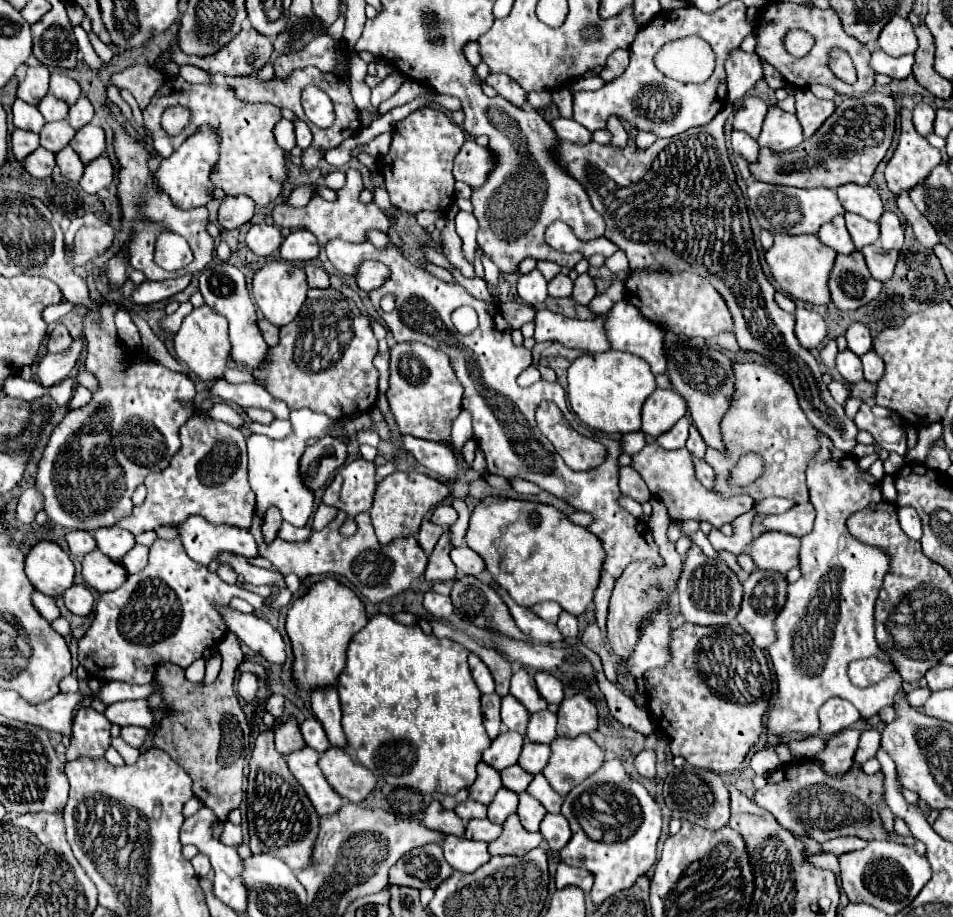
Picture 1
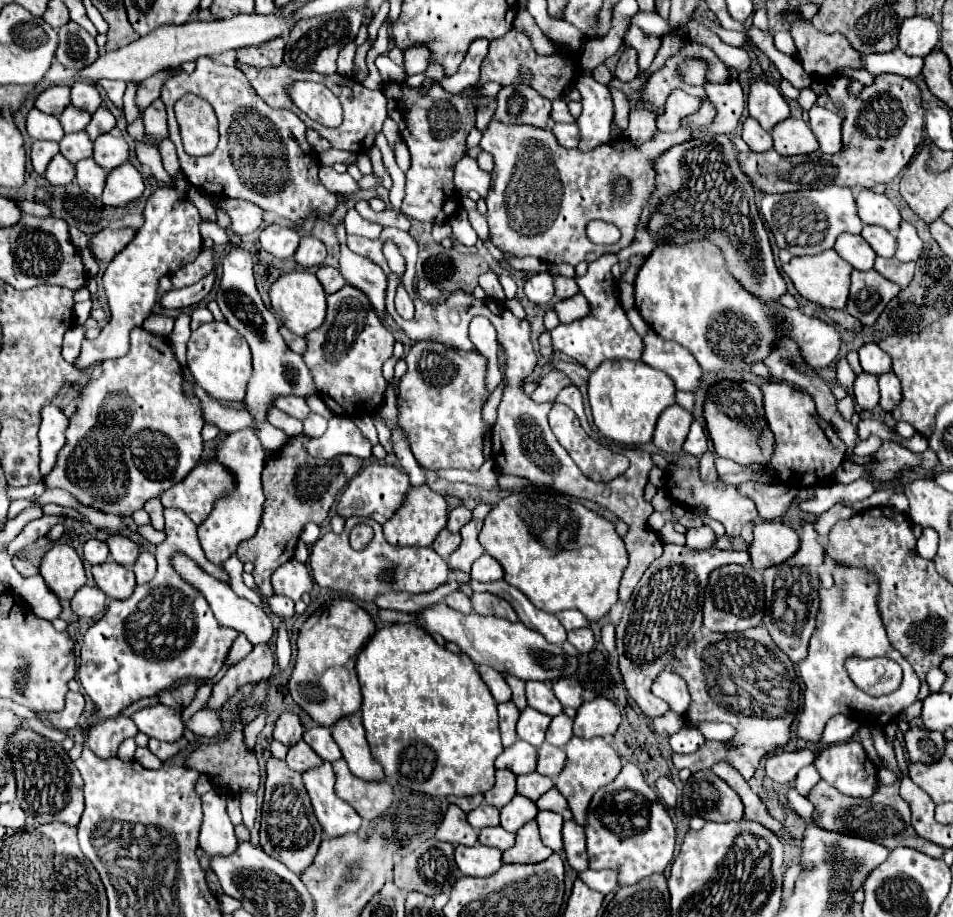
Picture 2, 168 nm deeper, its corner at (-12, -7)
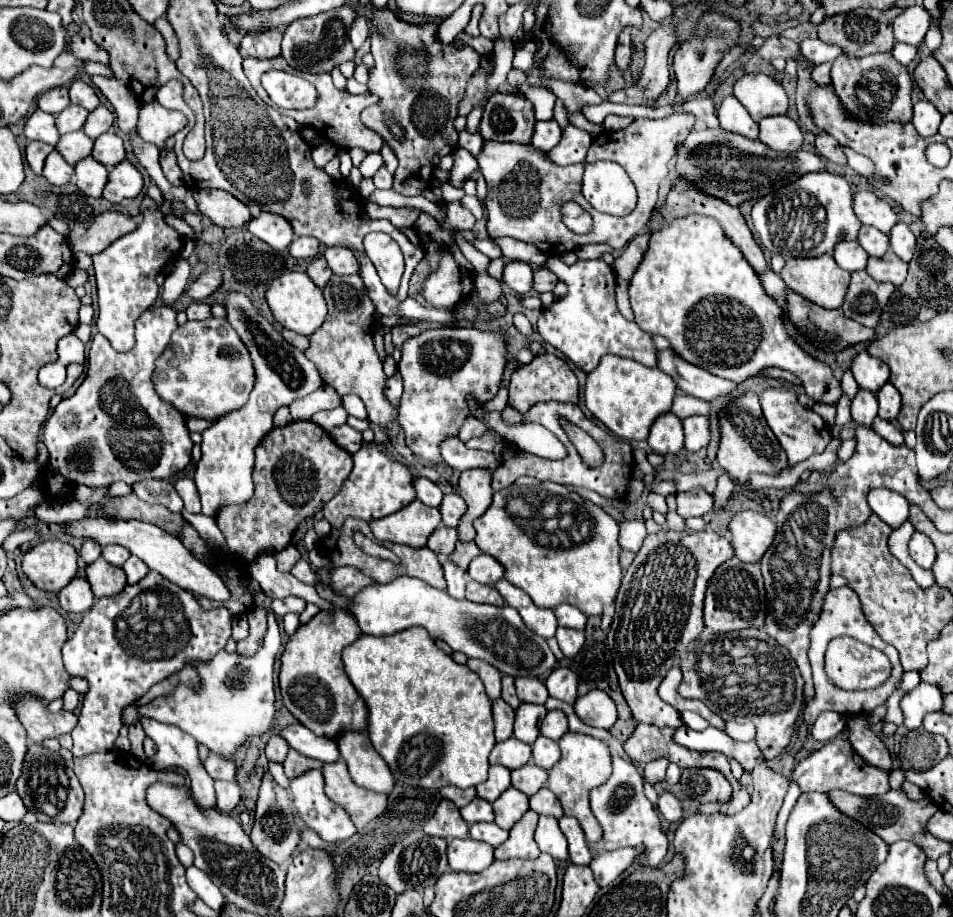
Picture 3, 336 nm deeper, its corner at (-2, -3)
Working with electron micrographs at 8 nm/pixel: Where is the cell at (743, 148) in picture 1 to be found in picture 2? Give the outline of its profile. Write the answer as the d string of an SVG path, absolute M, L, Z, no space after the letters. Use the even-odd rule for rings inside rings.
M750 117L742 123L742 139L756 153L764 153L764 151L772 149L772 137L770 137L770 133L766 133L764 129L760 129L760 123L754 121L754 119L750 119Z

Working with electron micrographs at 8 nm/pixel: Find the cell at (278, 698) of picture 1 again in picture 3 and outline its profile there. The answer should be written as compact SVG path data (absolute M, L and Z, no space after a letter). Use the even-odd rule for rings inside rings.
M274 735L274 737L268 739L268 743L266 743L266 757L268 757L268 761L284 763L286 753L288 753L288 747L286 747L286 743L282 741L282 737Z

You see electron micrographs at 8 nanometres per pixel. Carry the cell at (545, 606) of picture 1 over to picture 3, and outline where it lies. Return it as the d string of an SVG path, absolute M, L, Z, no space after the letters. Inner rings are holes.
M558 605L558 607L554 607L554 613L558 617L558 625L562 625L562 627L584 629L584 625L586 625L586 615L574 605Z

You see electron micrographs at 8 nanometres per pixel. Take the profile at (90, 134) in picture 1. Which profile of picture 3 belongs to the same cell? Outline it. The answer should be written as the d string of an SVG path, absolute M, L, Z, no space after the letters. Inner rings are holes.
M112 131L104 133L102 137L96 139L92 157L96 161L100 161L102 165L106 165L108 169L114 169L124 159L124 143L122 143L122 139Z

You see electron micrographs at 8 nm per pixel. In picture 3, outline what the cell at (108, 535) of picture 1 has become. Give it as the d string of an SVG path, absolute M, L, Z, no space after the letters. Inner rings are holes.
M106 545L102 549L102 557L112 565L122 567L124 561L130 557L130 553L126 553L126 549L122 549L122 545Z

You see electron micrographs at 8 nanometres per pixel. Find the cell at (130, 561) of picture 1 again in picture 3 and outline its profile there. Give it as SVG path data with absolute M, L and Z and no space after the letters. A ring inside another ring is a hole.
M130 557L124 565L122 565L122 569L126 571L126 577L128 577L128 583L138 583L140 579L144 579L146 575L148 575L148 565L146 563L142 563L142 561L138 561L138 557Z

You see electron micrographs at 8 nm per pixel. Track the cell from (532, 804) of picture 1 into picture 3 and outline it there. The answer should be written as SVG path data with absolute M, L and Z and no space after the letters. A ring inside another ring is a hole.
M540 817L538 829L536 829L536 843L540 851L550 853L554 859L568 859L568 841L564 833L558 827L558 821L554 817Z

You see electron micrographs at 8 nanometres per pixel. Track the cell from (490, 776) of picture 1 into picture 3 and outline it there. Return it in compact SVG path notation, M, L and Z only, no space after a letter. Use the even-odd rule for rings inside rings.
M490 765L488 779L480 783L476 789L478 789L478 797L494 803L508 787L510 787L510 769L502 765Z

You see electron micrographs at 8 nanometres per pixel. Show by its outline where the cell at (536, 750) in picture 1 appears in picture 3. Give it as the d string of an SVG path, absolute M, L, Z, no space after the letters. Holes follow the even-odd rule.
M540 735L532 745L532 761L542 769L552 769L558 759L560 759L558 743Z

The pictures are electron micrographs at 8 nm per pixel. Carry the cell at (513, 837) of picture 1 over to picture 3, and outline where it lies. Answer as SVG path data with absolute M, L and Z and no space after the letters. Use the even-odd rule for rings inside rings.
M528 811L512 829L510 829L510 837L498 845L494 849L494 857L496 859L536 859L540 855L540 849L534 841L534 831L538 825L538 813L536 811Z

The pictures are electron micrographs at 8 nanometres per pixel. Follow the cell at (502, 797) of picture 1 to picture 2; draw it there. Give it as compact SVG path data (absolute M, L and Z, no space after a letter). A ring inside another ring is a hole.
M514 795L514 799L500 809L500 827L516 833L526 821L532 821L536 813L538 807L534 801L526 799L524 795Z

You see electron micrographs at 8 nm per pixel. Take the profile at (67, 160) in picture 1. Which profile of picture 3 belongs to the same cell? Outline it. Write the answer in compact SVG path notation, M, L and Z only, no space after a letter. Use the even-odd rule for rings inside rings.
M94 157L82 159L76 165L76 185L84 195L102 197L106 183L108 183L108 169Z

